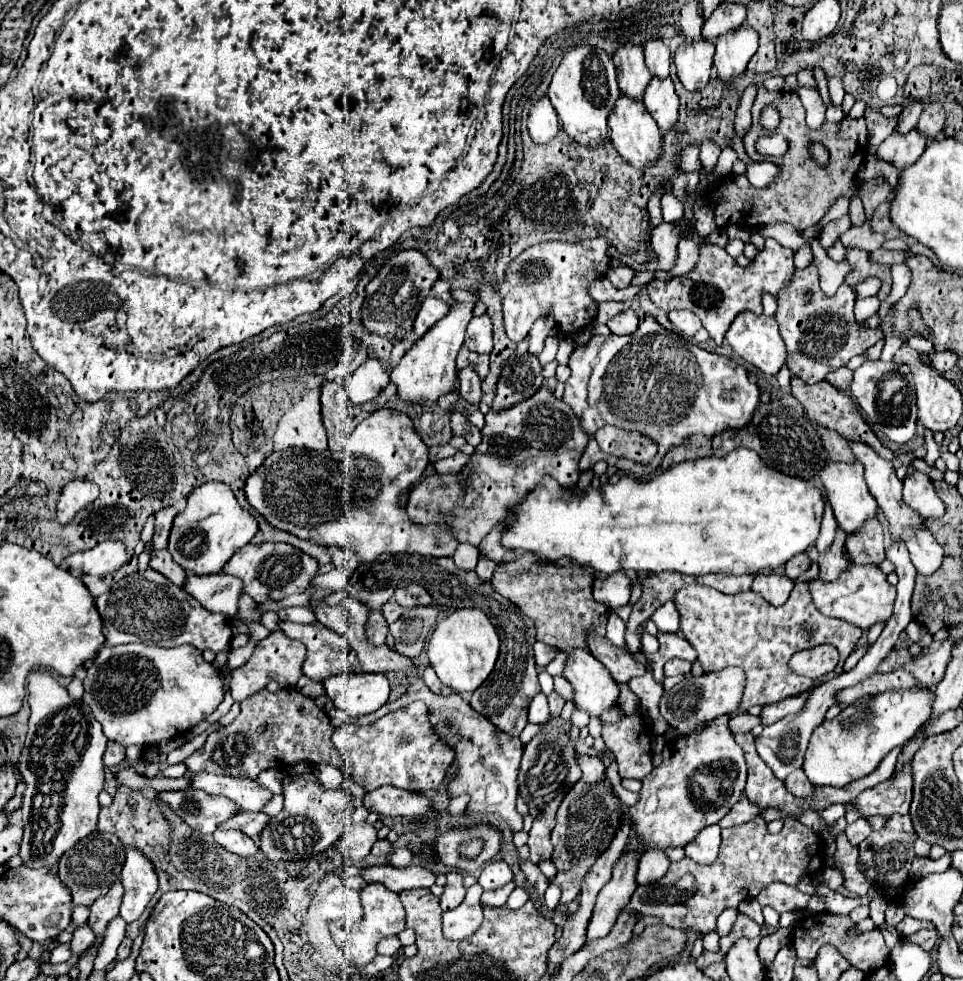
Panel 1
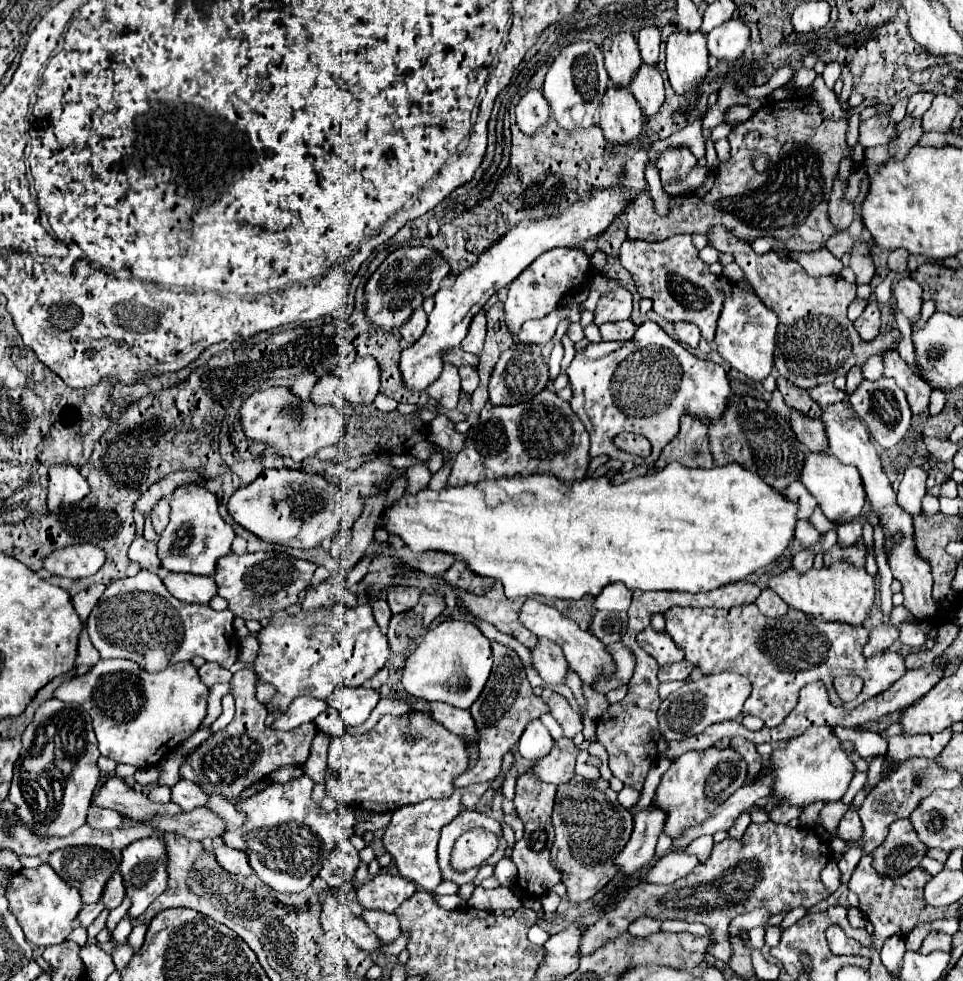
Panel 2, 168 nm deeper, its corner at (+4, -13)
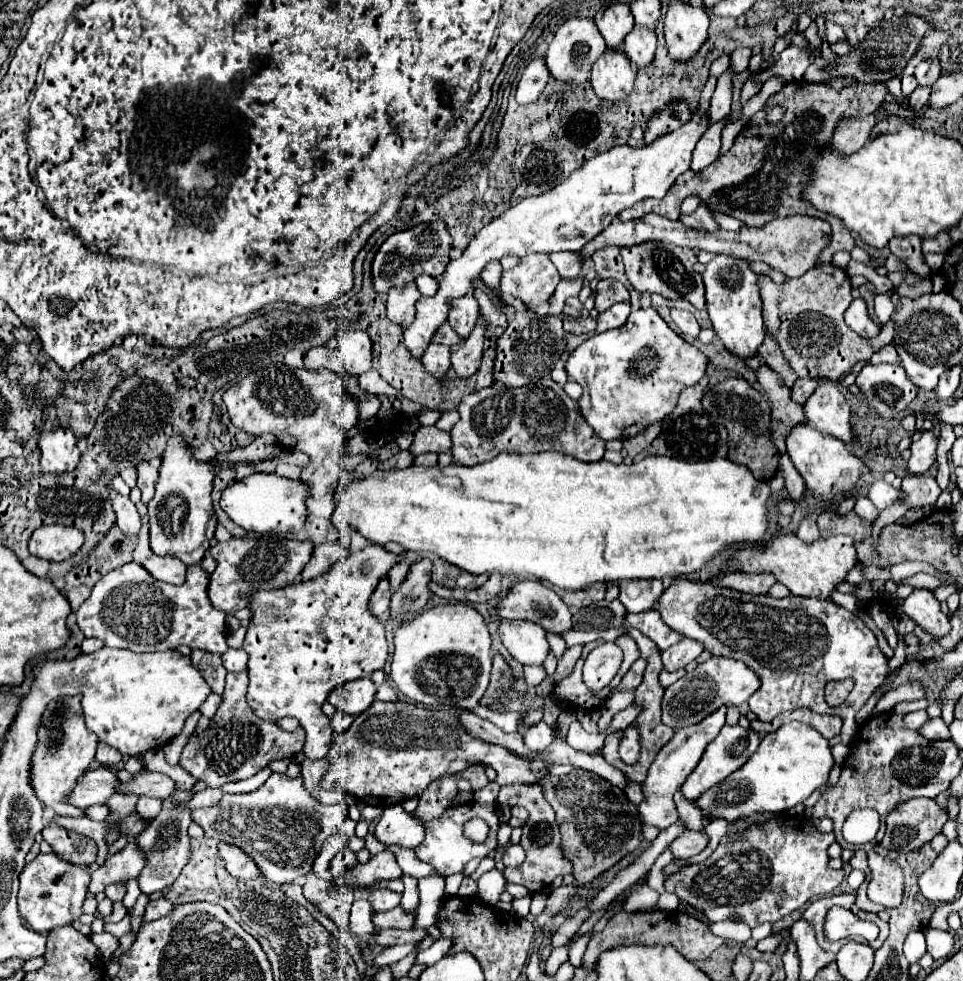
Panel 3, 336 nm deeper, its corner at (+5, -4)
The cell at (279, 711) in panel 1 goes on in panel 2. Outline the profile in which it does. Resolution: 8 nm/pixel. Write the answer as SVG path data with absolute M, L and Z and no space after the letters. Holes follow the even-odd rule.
M250 670L236 672L230 680L230 686L236 700L234 720L224 730L212 734L210 740L200 744L186 758L186 762L180 768L180 776L184 780L196 782L208 794L222 794L230 800L236 800L240 792L250 788L254 782L270 776L274 770L288 764L302 766L310 756L316 726L308 722L288 732L266 726L264 720L268 710L254 698L254 672Z

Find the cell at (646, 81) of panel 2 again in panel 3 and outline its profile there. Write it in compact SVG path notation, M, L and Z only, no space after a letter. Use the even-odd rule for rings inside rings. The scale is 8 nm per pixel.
M635 25L631 29L631 33L625 37L623 51L631 59L635 71L645 67L645 65L649 65L653 61L655 43L657 43L655 29L647 29L647 27L641 27L641 25Z

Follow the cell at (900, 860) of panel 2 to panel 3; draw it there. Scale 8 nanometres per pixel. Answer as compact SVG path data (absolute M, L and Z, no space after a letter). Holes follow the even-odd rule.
M909 799L887 817L887 831L881 841L885 849L915 851L941 833L947 823L947 813L933 799Z

